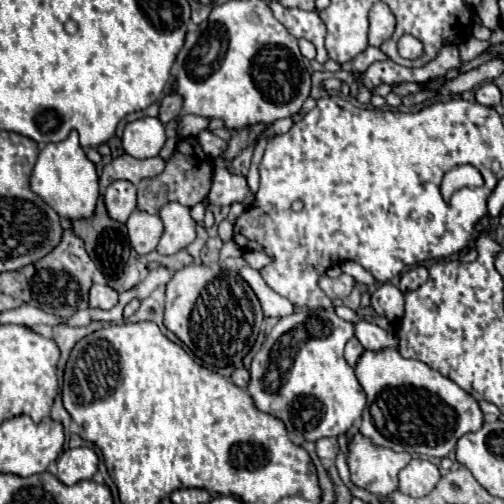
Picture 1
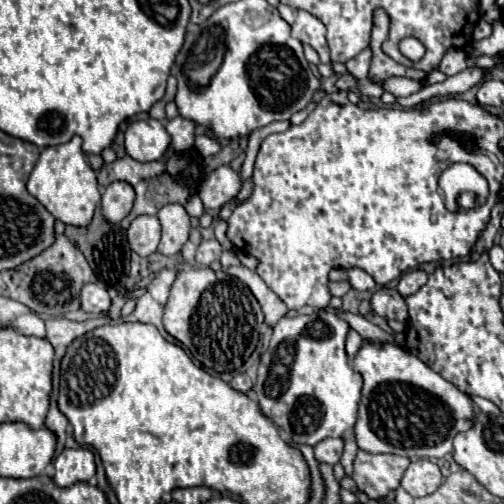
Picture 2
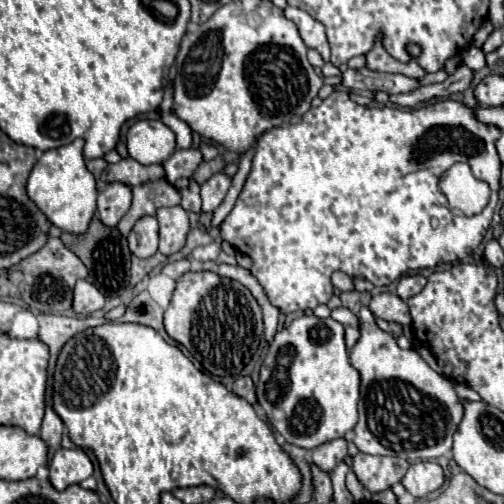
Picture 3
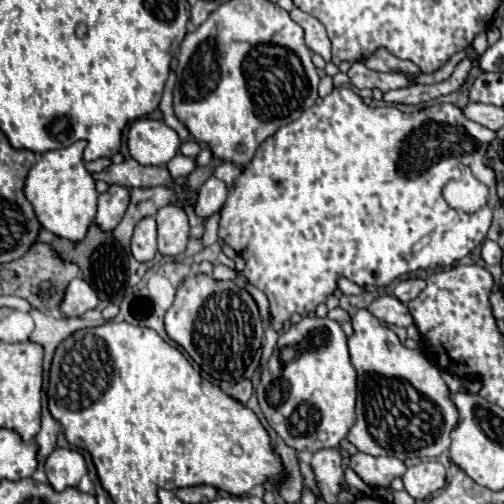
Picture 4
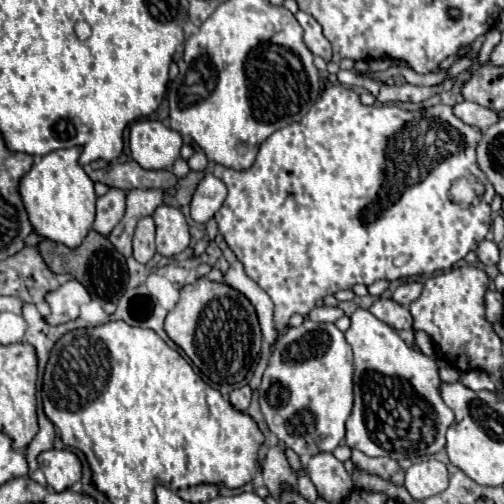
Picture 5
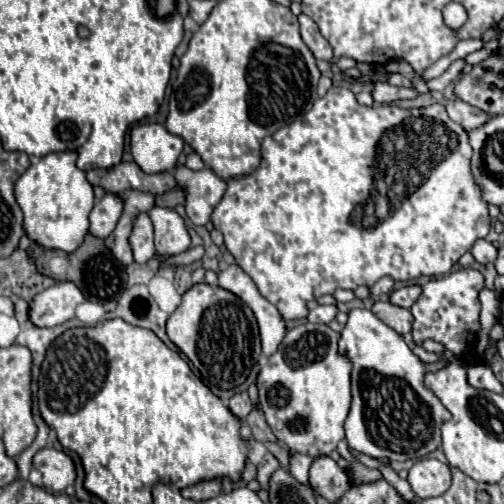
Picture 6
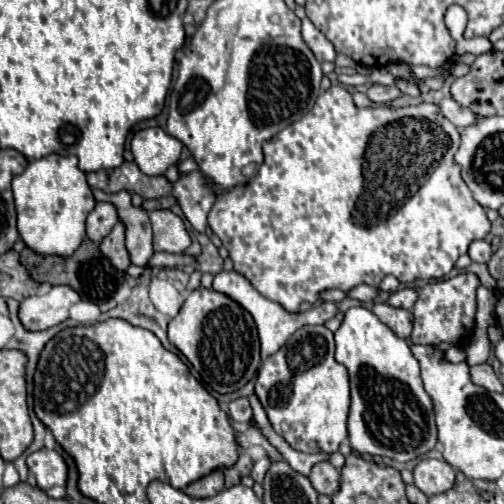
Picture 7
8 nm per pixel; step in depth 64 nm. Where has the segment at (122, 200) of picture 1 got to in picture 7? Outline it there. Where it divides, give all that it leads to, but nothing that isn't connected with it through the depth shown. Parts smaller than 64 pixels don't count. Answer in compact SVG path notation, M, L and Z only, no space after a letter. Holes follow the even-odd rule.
M96 202L94 210L88 214L88 220L86 220L88 238L92 242L100 244L100 240L110 234L110 230L114 228L116 222L118 222L116 206L110 202Z

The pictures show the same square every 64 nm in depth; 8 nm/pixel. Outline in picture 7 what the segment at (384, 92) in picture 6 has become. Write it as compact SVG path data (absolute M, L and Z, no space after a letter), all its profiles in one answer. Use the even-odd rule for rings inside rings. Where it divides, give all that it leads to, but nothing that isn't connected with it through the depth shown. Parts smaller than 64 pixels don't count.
M372 84L370 88L368 88L368 98L372 100L372 102L376 102L376 104L386 104L386 102L390 102L390 100L394 100L394 98L400 98L402 96L402 92L392 84L392 86L382 86L382 84Z

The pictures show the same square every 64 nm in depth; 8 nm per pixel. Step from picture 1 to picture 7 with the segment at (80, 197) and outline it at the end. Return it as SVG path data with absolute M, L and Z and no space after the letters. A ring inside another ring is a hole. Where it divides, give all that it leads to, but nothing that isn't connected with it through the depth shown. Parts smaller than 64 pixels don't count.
M48 154L32 160L28 168L12 180L12 192L18 212L20 238L38 254L70 256L86 234L86 216L96 200L86 182L86 174L78 168L76 156Z

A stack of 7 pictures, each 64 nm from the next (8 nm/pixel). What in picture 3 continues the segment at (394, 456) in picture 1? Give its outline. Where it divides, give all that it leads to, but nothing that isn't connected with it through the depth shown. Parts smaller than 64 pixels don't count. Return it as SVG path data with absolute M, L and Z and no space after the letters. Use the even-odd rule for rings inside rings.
M358 452L352 462L352 472L366 490L378 494L400 482L408 466L410 464L406 460L396 456L370 456Z

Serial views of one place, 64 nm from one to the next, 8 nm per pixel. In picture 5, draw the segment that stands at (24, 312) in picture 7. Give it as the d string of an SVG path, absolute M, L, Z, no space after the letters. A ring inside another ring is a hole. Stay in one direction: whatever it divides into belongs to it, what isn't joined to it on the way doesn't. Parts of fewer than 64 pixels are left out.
M72 278L66 284L62 284L58 290L50 292L46 300L52 310L52 314L46 316L46 320L50 324L64 324L78 318L80 306L88 304L92 298L90 298L90 292L78 280Z

